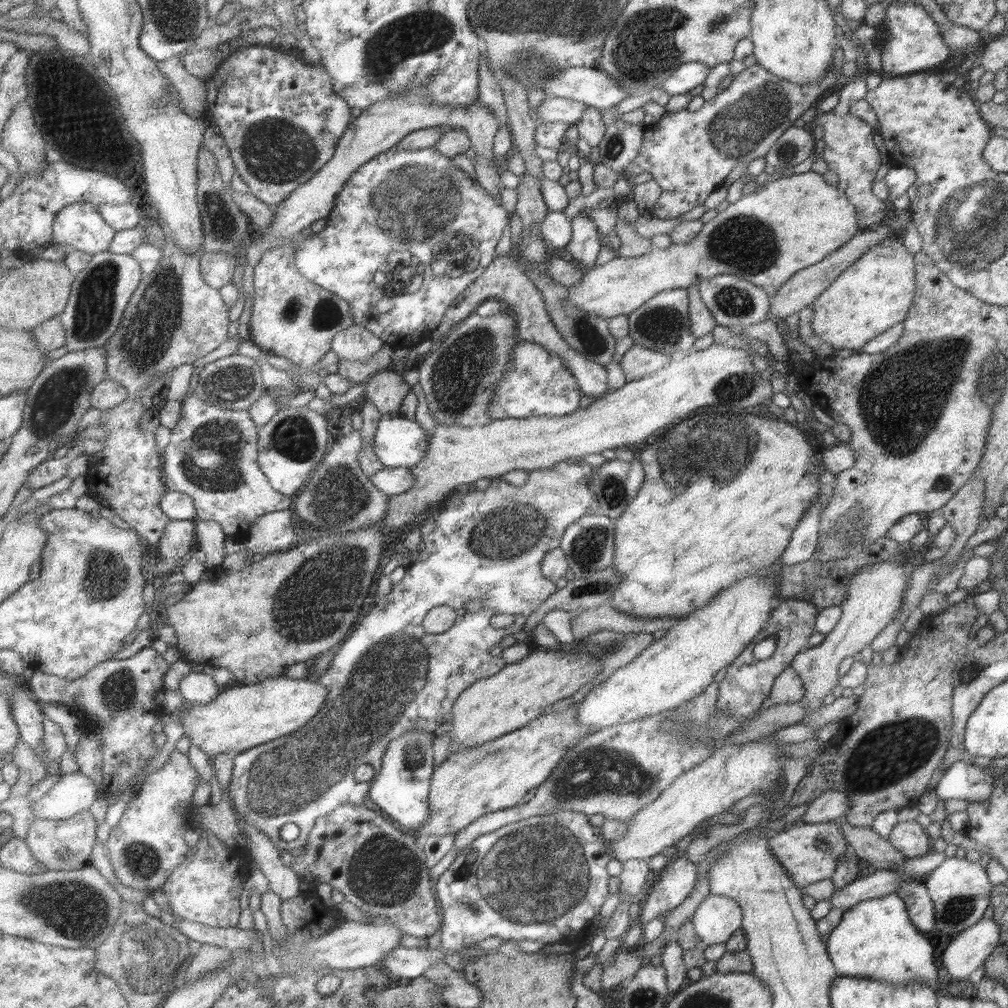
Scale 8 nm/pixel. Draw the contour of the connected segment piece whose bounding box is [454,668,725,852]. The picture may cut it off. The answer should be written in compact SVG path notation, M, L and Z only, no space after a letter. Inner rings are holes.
M725 668L715 672L711 682L698 696L678 707L647 716L637 721L617 724L605 728L595 728L593 734L587 734L573 748L567 750L559 766L527 803L518 804L497 812L490 812L475 820L468 828L455 835L457 852L470 848L470 844L479 836L503 829L521 820L534 816L553 814L562 810L582 812L585 816L602 814L605 819L617 819L617 823L628 824L637 811L652 803L673 780L693 766L711 756L716 748L711 739L705 739L705 726L709 714L717 702L717 686L725 676ZM663 718L687 718L691 729L685 729L681 735L671 735L661 731L657 725Z

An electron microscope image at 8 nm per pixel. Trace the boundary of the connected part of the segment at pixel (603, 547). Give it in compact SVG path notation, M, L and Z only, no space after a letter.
M600 512L583 515L576 523L567 527L560 548L566 553L569 567L575 577L586 578L611 566L614 538L614 520Z

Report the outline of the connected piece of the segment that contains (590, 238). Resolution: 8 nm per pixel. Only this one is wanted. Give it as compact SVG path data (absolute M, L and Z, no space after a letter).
M577 215L573 220L573 240L565 250L577 260L583 270L595 266L601 240L595 224L587 216Z

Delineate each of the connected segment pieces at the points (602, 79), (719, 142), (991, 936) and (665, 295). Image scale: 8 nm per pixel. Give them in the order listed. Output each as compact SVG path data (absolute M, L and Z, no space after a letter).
M569 68L569 71L552 77L543 84L546 97L575 100L600 112L615 107L632 94L621 86L616 86L611 76L597 68Z
M757 64L745 67L731 80L731 84L725 90L717 92L713 99L705 100L699 110L689 112L683 109L673 114L666 112L657 122L645 126L643 146L639 154L622 169L626 178L630 179L641 172L649 172L652 179L661 187L657 203L649 210L655 218L670 220L685 215L689 210L703 204L708 194L722 184L722 180L733 166L737 166L739 162L749 164L749 161L755 158L764 157L777 138L789 126L796 124L799 117L811 108L811 104L825 90L837 83L838 78L832 68L832 66L829 68L819 83L798 86L769 75Z
M981 918L975 924L949 937L941 952L941 968L951 980L968 979L969 974L991 954L999 940L1000 930L992 918Z
M684 288L661 290L651 296L639 308L627 315L628 335L633 345L658 351L671 358L681 357L693 353L695 337L689 331L689 317L687 317L687 291Z

